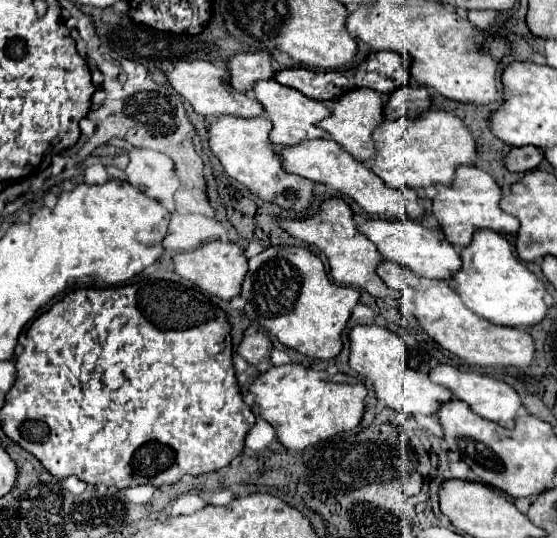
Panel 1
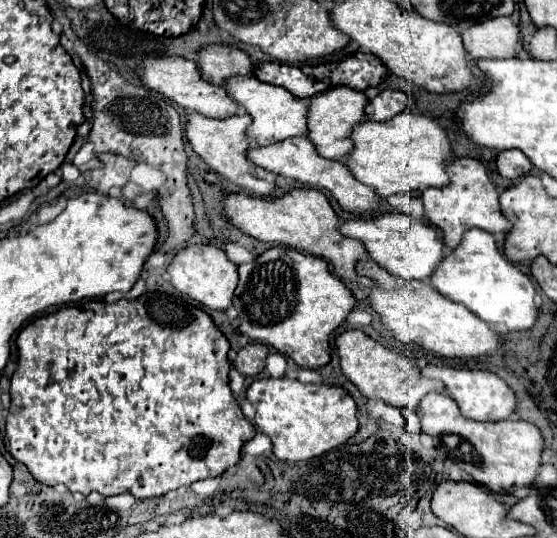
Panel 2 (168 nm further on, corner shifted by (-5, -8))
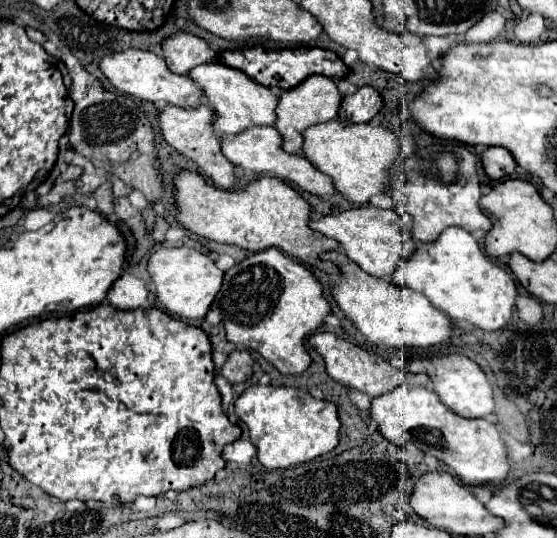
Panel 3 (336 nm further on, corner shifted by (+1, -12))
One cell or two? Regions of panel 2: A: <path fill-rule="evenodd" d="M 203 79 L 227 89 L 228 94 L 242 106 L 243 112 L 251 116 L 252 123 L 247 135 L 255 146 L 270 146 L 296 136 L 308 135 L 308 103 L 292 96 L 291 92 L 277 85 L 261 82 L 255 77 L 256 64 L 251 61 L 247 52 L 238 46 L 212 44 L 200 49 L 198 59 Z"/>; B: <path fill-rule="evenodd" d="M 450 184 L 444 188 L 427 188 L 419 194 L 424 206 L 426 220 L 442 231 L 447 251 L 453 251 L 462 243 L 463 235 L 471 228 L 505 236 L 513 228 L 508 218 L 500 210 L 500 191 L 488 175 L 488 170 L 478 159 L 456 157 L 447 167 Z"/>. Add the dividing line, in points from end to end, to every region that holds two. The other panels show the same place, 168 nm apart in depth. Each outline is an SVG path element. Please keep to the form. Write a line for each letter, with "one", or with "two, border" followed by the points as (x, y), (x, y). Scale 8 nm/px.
A: two, border (254, 77), (252, 75), (237, 75), (232, 77), (225, 87)
B: one

